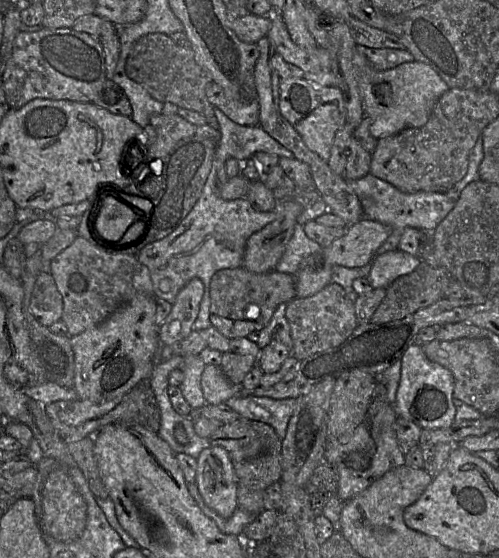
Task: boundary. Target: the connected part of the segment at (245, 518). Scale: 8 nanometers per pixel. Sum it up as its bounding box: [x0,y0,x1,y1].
[188,482,255,537]

